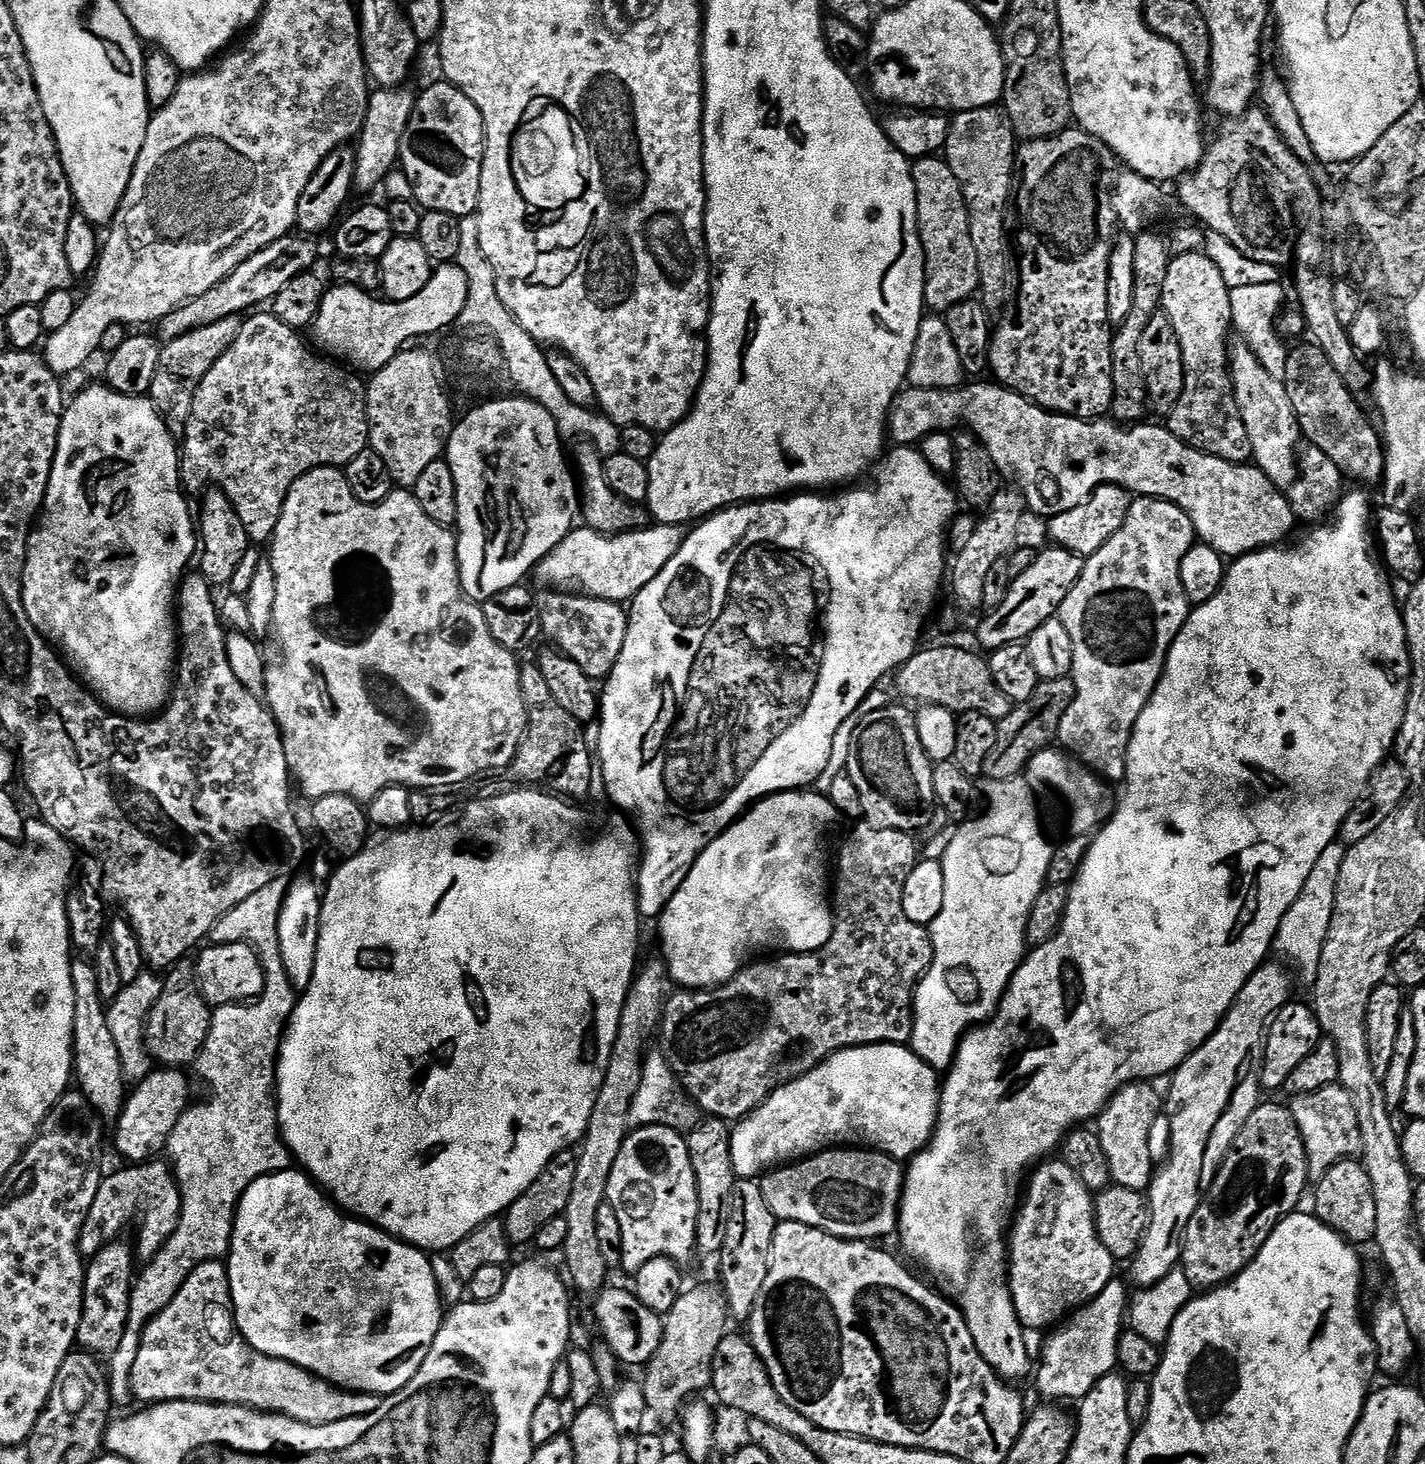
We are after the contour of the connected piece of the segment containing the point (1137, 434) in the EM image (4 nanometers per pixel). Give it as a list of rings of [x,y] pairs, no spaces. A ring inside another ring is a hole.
[[[968,382],[961,387],[946,390],[905,387],[896,395],[892,409],[888,412],[887,439],[896,446],[916,446],[932,432],[948,432],[952,428],[971,432],[988,451],[997,473],[1003,479],[1005,476],[1013,480],[1011,483],[1023,496],[1027,511],[1043,518],[1074,510],[1074,506],[1086,502],[1092,492],[1103,484],[1113,484],[1136,496],[1168,500],[1181,508],[1190,522],[1194,522],[1199,543],[1209,544],[1217,554],[1225,558],[1245,556],[1259,552],[1262,548],[1279,545],[1283,541],[1280,539],[1298,524],[1298,519],[1291,512],[1287,495],[1274,482],[1270,482],[1255,463],[1231,464],[1228,460],[1200,452],[1161,425],[1159,428],[1149,422],[1136,422],[1125,426],[1108,418],[1079,420],[1040,408],[1026,397],[1011,392],[1003,384],[980,383],[984,382]]]

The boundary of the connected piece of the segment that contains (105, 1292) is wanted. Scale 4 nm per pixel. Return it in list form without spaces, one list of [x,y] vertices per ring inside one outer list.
[[[117,1238],[98,1250],[98,1254],[87,1261],[84,1269],[82,1322],[78,1322],[76,1342],[83,1351],[91,1352],[97,1358],[111,1358],[122,1342],[122,1334],[126,1334],[128,1329],[130,1294],[138,1260],[133,1245],[131,1248],[122,1241],[123,1239]]]

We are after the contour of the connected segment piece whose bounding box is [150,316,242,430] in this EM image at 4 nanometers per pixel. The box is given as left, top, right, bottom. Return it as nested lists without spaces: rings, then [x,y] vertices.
[[[240,316],[222,318],[218,322],[210,322],[210,326],[202,326],[198,330],[190,330],[182,334],[182,338],[167,341],[161,347],[158,358],[158,370],[154,370],[154,382],[150,399],[161,418],[169,429],[183,429],[184,423],[190,418],[190,410],[194,402],[194,394],[206,378],[210,366],[226,354],[226,350],[238,338],[242,320]]]

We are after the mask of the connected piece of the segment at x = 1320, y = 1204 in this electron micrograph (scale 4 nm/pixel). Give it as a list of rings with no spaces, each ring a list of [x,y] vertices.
[[[1349,1158],[1340,1160],[1321,1180],[1315,1181],[1316,1212],[1315,1219],[1319,1220],[1325,1229],[1337,1232],[1341,1241],[1353,1246],[1361,1246],[1375,1241],[1378,1226],[1378,1210],[1374,1210],[1374,1186],[1370,1186],[1370,1174],[1366,1174],[1363,1163],[1359,1159]]]

